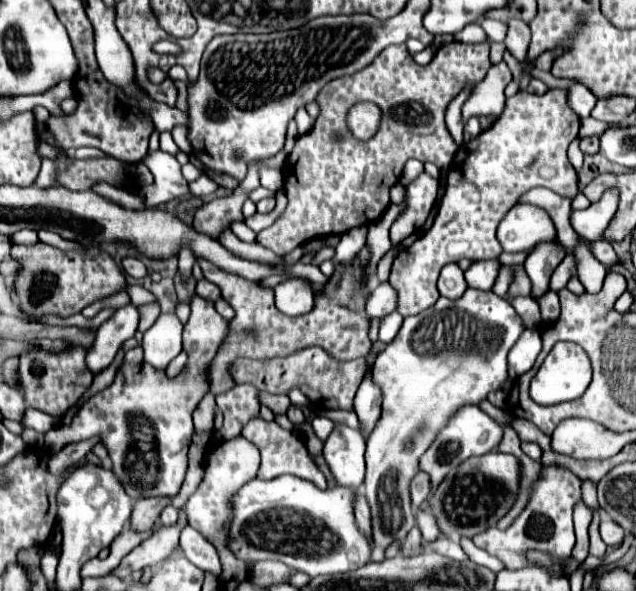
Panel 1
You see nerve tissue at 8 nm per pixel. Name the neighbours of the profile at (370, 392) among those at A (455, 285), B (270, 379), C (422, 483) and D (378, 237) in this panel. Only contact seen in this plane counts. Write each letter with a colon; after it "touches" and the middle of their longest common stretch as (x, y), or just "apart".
A: apart
B: touches (356, 391)
C: apart
D: apart

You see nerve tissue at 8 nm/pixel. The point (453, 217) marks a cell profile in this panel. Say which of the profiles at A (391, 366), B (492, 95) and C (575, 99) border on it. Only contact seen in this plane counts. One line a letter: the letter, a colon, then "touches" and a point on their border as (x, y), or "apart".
A: touches (423, 310)
B: touches (502, 108)
C: touches (569, 106)

